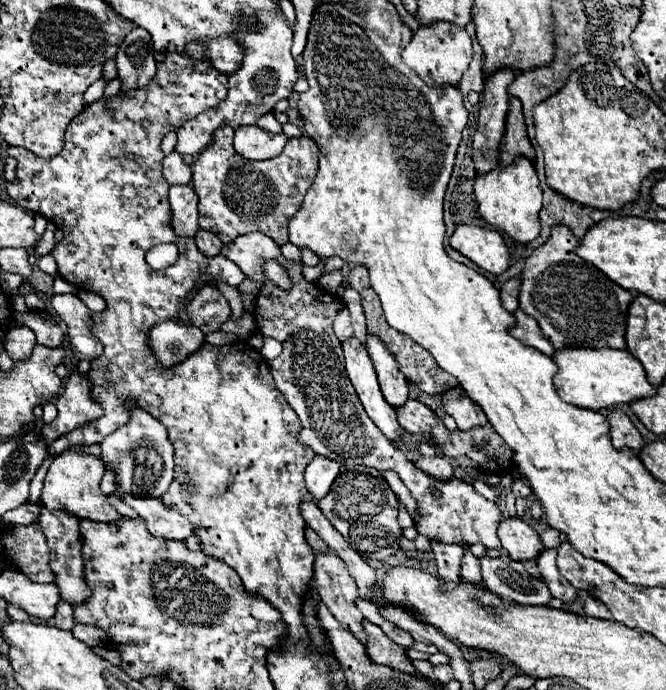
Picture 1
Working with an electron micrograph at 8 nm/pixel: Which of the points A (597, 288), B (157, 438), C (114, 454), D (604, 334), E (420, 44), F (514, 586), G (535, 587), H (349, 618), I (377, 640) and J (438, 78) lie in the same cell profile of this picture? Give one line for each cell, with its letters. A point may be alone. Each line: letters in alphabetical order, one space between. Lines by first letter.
A D
B C
E J
F G
H
I

